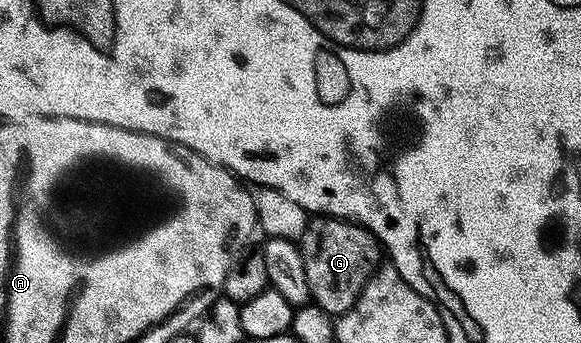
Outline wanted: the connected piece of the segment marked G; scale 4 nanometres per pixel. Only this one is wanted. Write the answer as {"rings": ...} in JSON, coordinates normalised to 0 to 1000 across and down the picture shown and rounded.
{"rings":[[[577,630],[535,638],[518,694],[516,720],[523,787],[530,796],[534,872],[573,927],[599,915],[606,892],[613,892],[620,857],[627,857],[633,822],[661,770],[661,726],[652,711],[651,691],[642,688],[621,653],[580,641]]]}

